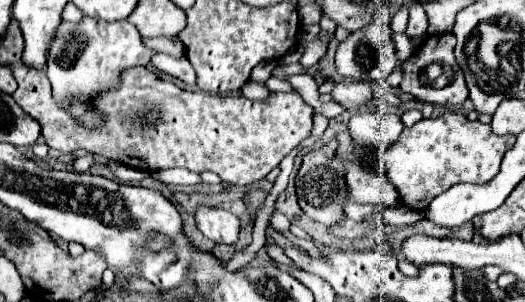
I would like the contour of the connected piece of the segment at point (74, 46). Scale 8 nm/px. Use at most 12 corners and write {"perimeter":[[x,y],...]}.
{"perimeter":[[128,20],[62,22],[46,74],[84,128],[106,120],[94,96],[150,64]]}

